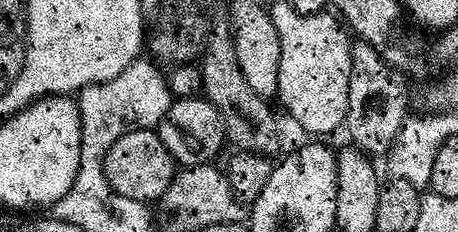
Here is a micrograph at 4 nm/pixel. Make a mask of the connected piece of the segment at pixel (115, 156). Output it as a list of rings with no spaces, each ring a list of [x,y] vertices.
[[[139,129],[121,135],[110,146],[102,158],[102,172],[111,191],[134,199],[137,203],[146,203],[150,199],[161,200],[162,194],[174,180],[176,164],[168,149],[164,149],[164,141],[160,141],[157,130]]]

